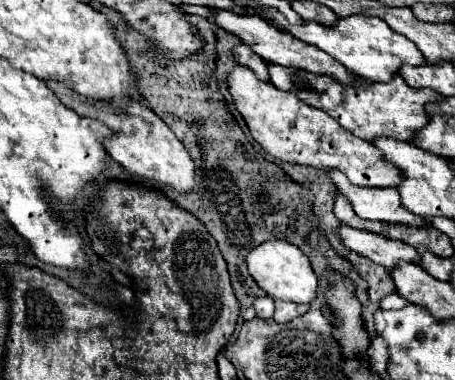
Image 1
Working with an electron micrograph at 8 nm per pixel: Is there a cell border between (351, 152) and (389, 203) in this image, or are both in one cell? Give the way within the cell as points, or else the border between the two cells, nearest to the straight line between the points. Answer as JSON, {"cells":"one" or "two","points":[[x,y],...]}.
{"cells":"two","points":[[324,169],[338,169],[338,171],[343,172],[343,174],[353,184],[358,184],[362,187],[397,187]]}

